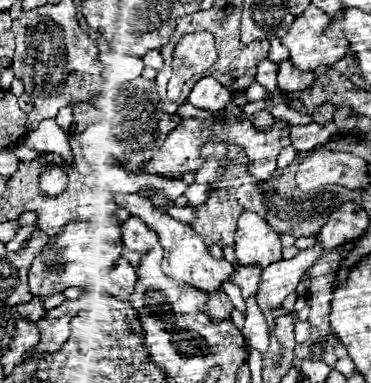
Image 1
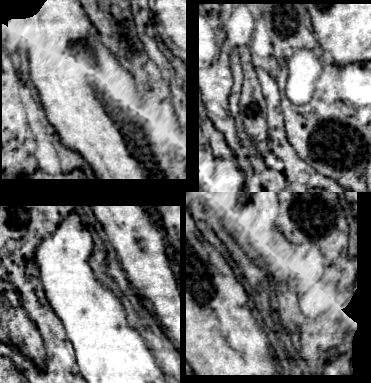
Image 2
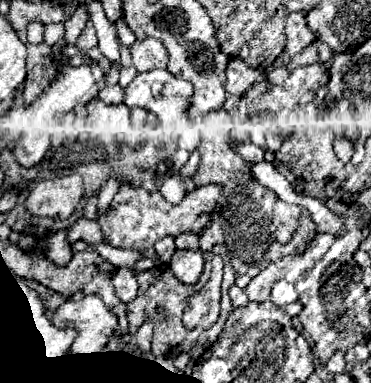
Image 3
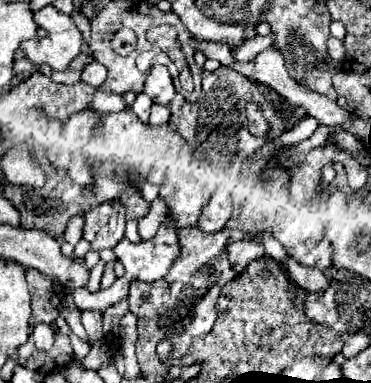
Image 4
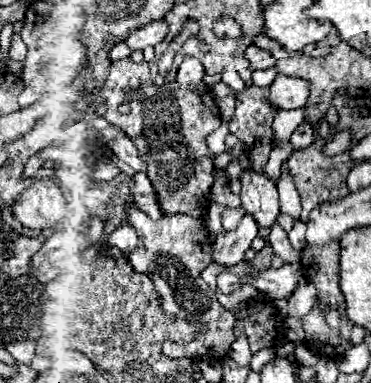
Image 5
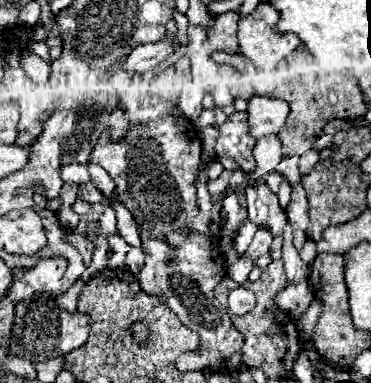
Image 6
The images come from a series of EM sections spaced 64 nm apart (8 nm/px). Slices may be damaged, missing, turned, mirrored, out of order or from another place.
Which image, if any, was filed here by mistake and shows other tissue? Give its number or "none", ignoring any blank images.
2

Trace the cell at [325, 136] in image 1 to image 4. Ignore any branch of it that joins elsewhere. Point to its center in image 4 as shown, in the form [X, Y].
[78, 130]

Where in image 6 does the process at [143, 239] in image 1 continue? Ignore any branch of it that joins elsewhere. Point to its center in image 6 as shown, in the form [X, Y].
[128, 229]

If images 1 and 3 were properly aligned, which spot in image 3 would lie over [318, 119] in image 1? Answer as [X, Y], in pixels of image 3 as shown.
[69, 248]

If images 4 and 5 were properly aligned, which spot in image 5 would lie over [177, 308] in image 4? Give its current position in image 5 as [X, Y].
[192, 292]

